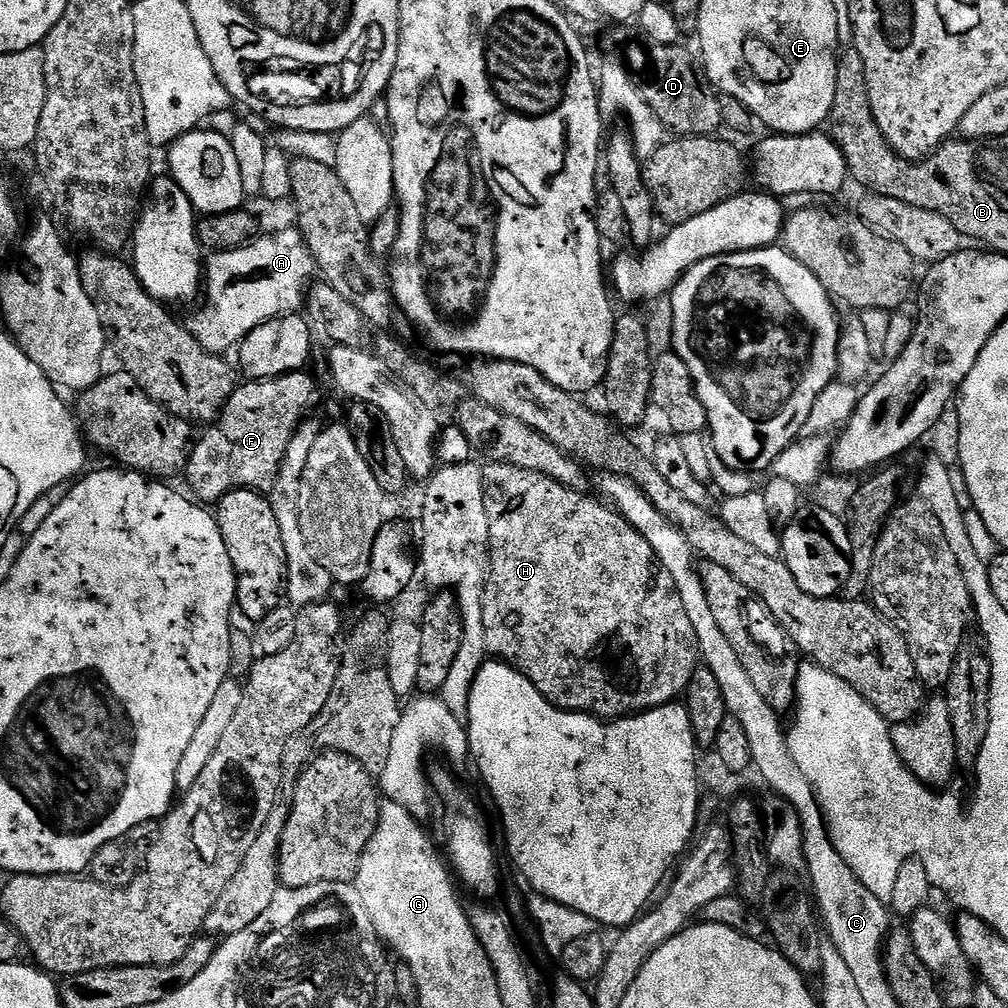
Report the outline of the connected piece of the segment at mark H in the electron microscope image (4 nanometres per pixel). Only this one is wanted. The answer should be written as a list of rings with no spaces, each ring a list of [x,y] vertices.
[[[509,464],[483,465],[485,510],[489,519],[489,544],[486,559],[486,583],[484,605],[482,606],[482,627],[485,630],[485,650],[489,657],[502,660],[512,668],[517,668],[541,694],[558,708],[570,712],[586,712],[597,718],[623,718],[661,708],[683,697],[688,691],[688,683],[698,667],[698,649],[694,626],[686,618],[682,598],[670,578],[670,574],[660,564],[660,559],[650,550],[650,542],[642,538],[638,530],[630,527],[619,512],[599,499],[591,500],[583,496],[583,491],[567,488],[546,474],[534,470],[522,470]]]

